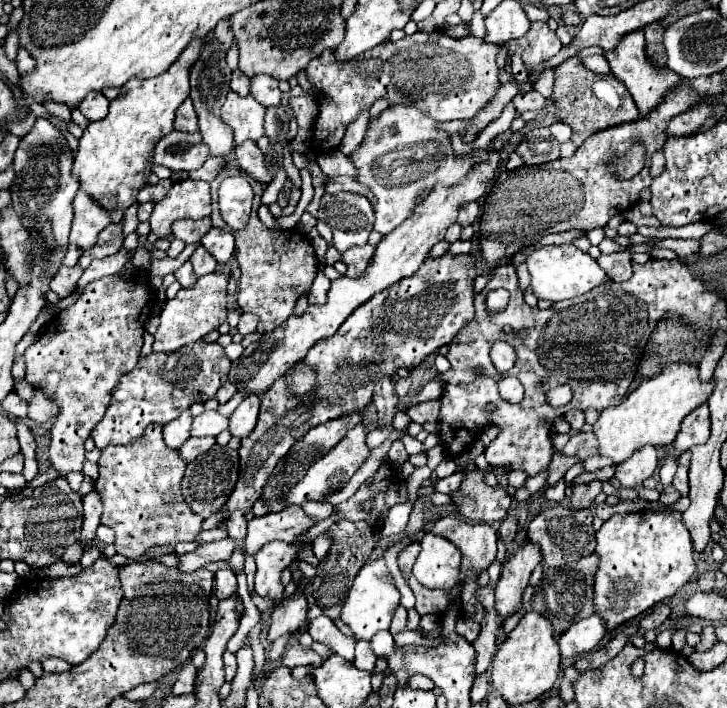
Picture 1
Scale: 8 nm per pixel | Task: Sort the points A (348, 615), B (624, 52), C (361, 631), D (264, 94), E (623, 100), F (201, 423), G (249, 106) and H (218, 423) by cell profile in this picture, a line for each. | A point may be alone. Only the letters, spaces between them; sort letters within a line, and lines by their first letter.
A C
B
D
E
F H
G

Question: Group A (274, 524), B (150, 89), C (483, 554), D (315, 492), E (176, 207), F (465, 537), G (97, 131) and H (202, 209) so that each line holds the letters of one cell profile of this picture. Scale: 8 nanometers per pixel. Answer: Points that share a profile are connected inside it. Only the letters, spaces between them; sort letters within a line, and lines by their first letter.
A
B G
C F
D
E H

